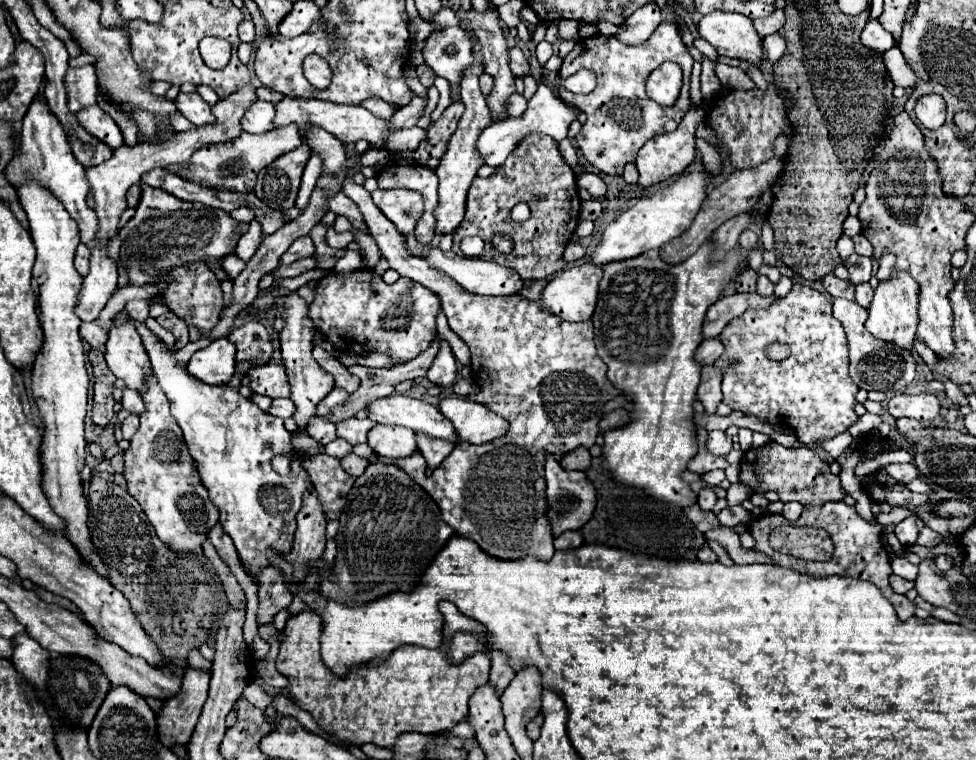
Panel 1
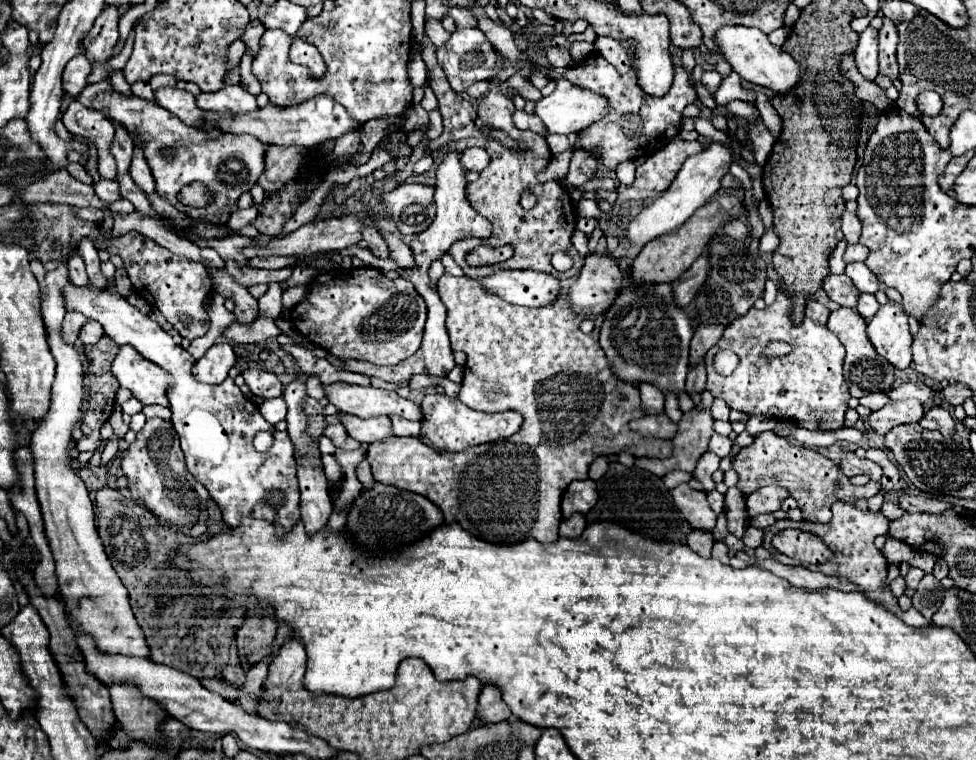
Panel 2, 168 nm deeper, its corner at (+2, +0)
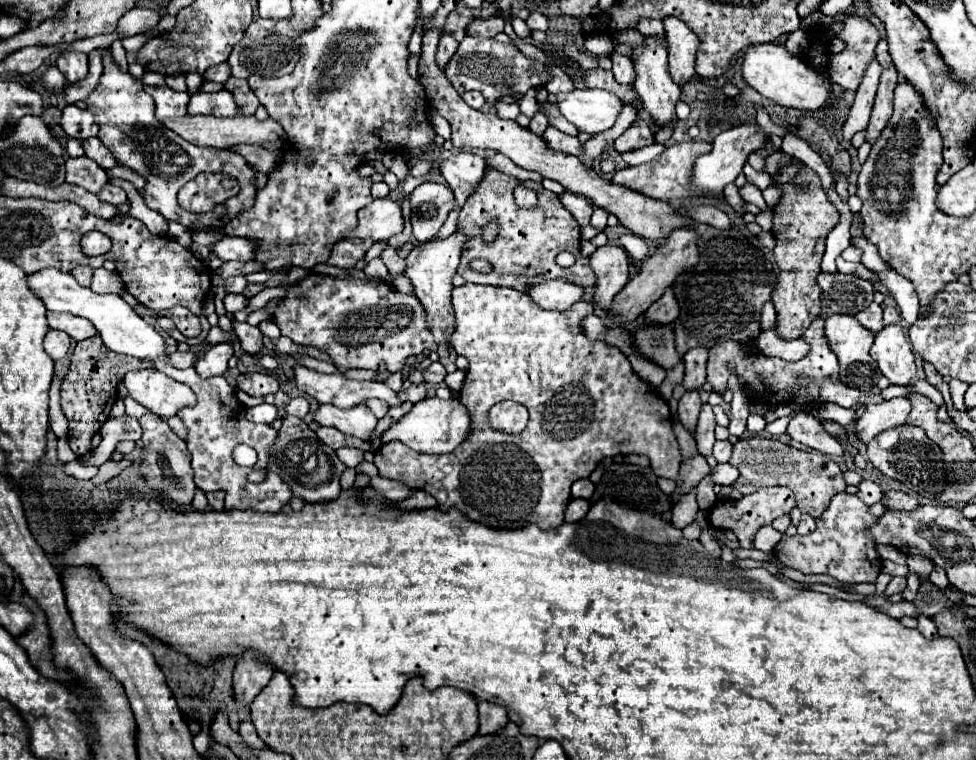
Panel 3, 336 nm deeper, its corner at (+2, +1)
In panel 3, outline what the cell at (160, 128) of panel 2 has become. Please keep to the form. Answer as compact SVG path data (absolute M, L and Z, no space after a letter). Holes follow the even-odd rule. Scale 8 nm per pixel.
M104 55L104 73L100 77L98 87L90 93L88 99L90 99L88 111L96 117L96 125L100 127L98 139L110 149L110 153L116 159L118 165L128 167L128 169L132 169L134 173L138 173L146 179L146 185L140 189L144 203L150 209L158 211L168 221L176 221L176 223L188 227L190 231L196 231L196 229L220 231L240 211L252 207L254 197L256 197L256 189L252 185L254 171L246 163L246 159L232 153L230 149L196 147L196 145L184 141L174 131L162 127L162 123L156 121L156 117L154 117L154 101L144 91L142 79L134 79L128 71L120 69L112 55ZM202 171L226 173L226 175L238 177L242 189L236 197L218 205L214 211L196 215L196 213L184 211L178 205L176 195L184 187L184 183L188 183L192 177L196 177Z

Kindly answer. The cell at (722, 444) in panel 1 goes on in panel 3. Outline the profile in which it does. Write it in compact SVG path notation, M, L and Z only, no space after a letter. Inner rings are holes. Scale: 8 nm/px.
M716 441L714 443L714 457L718 463L726 463L732 455L732 443L730 441Z

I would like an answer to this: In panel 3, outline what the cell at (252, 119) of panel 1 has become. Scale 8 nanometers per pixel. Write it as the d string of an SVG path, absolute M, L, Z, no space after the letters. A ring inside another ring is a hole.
M230 91L220 93L196 93L190 97L188 103L190 115L218 115L218 117L232 117L240 113L240 107L234 103Z

